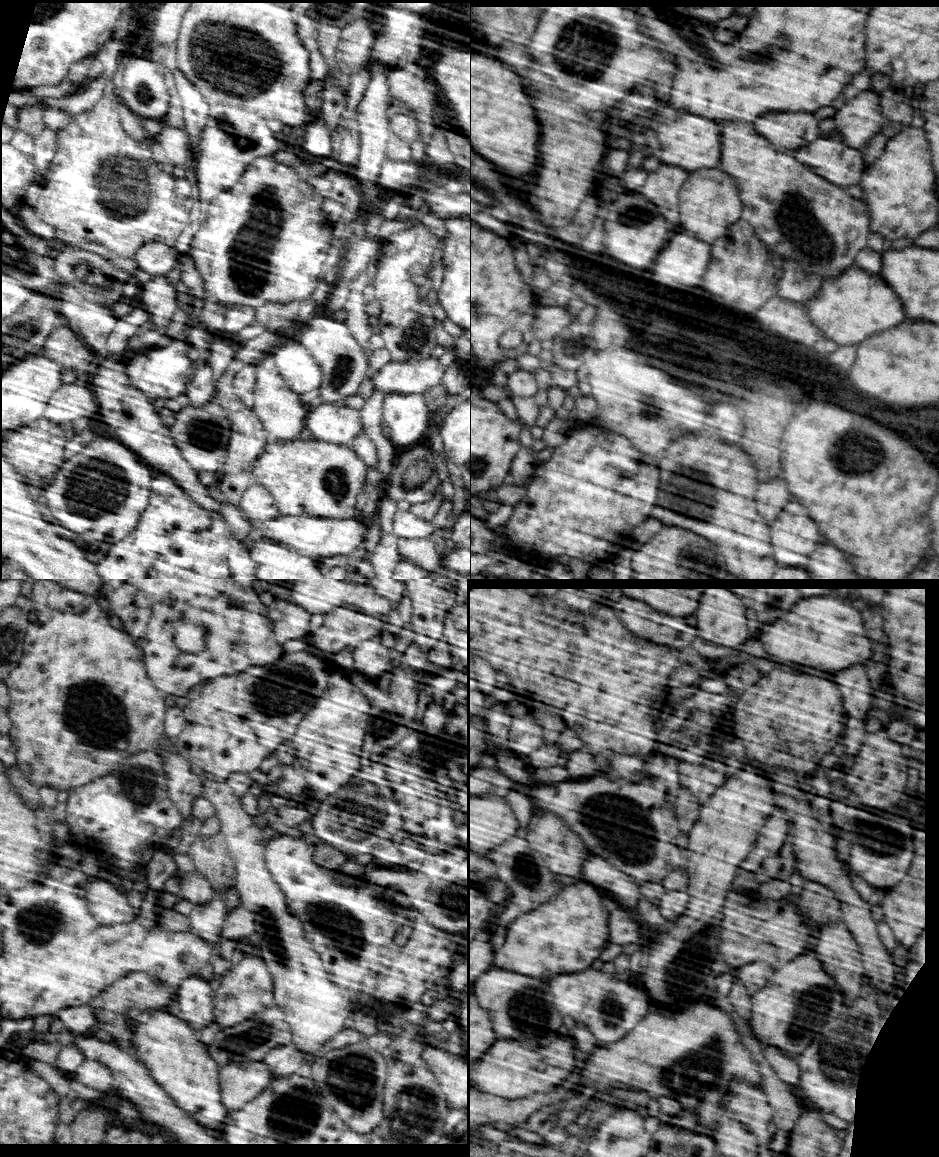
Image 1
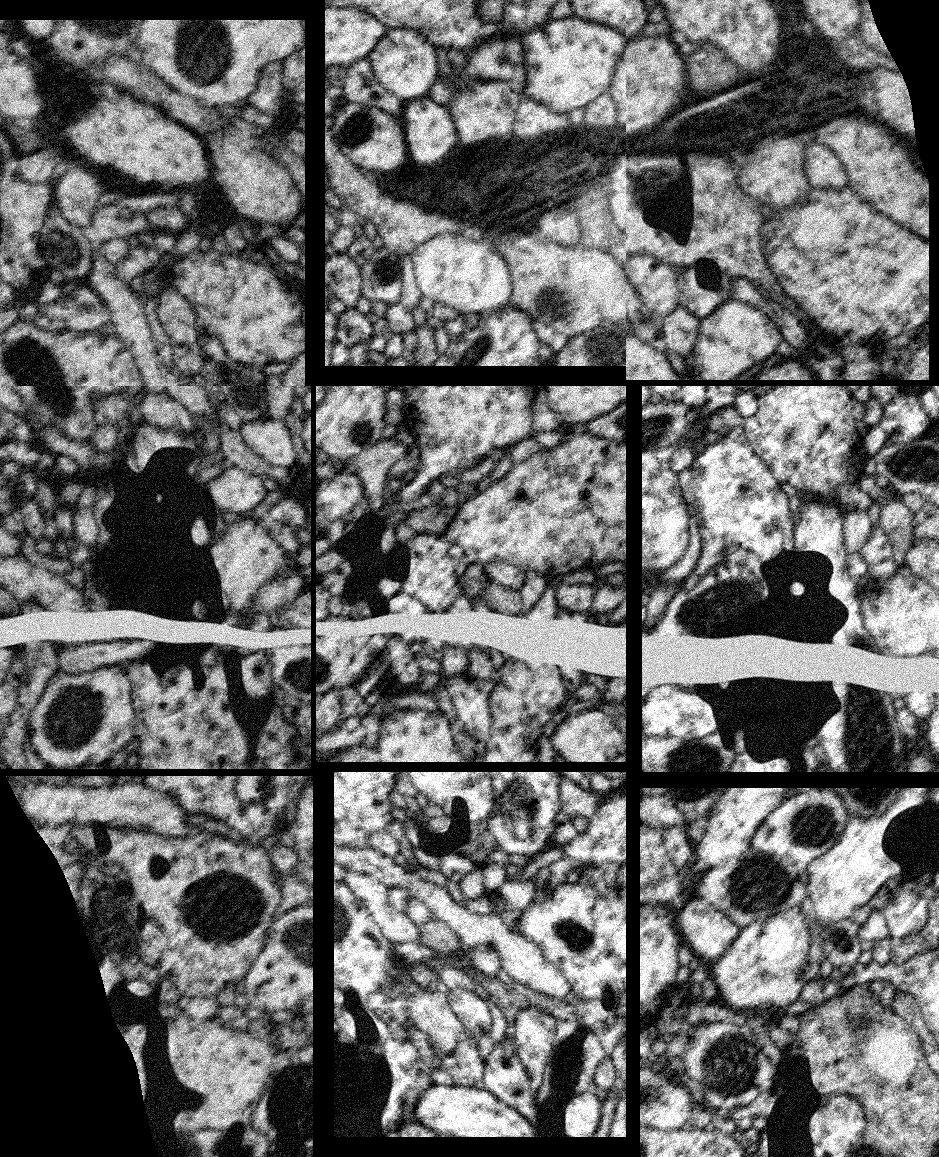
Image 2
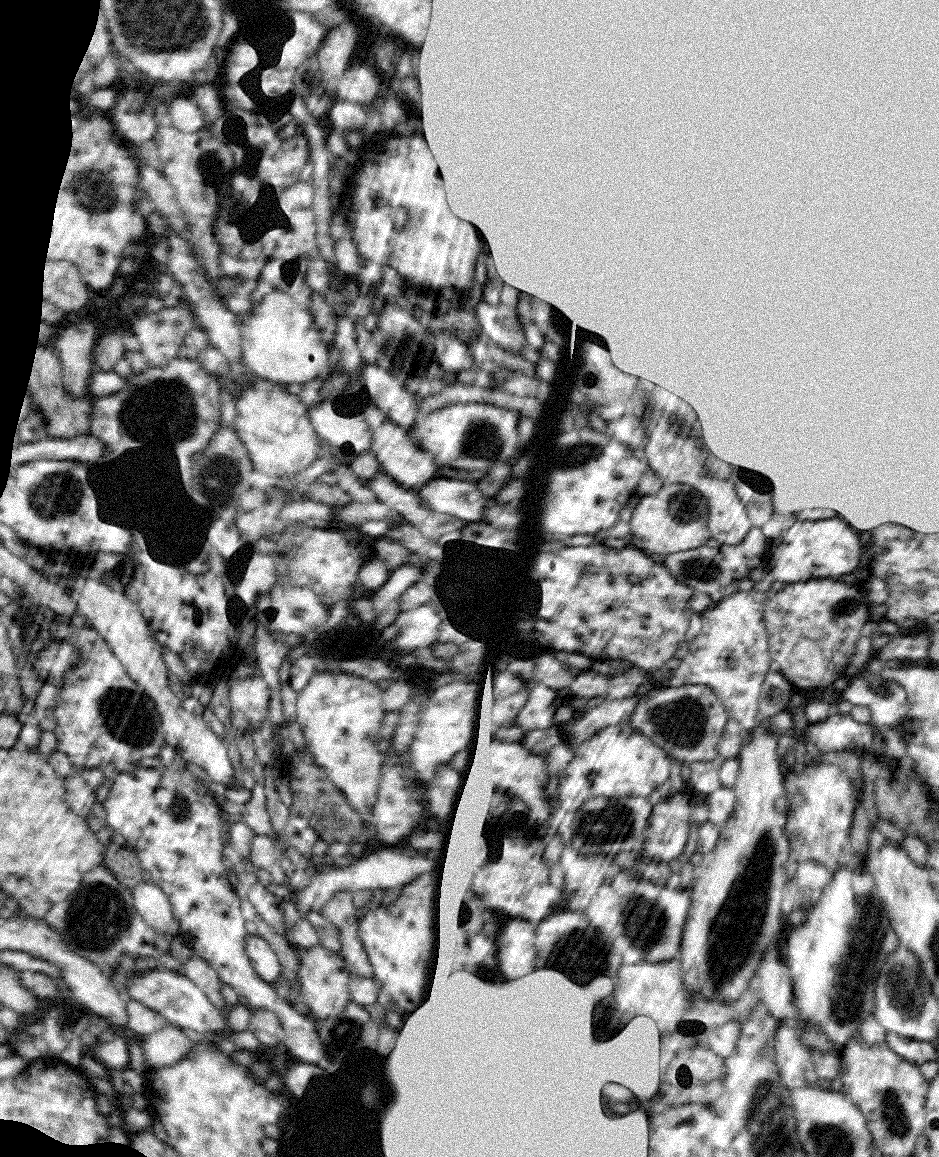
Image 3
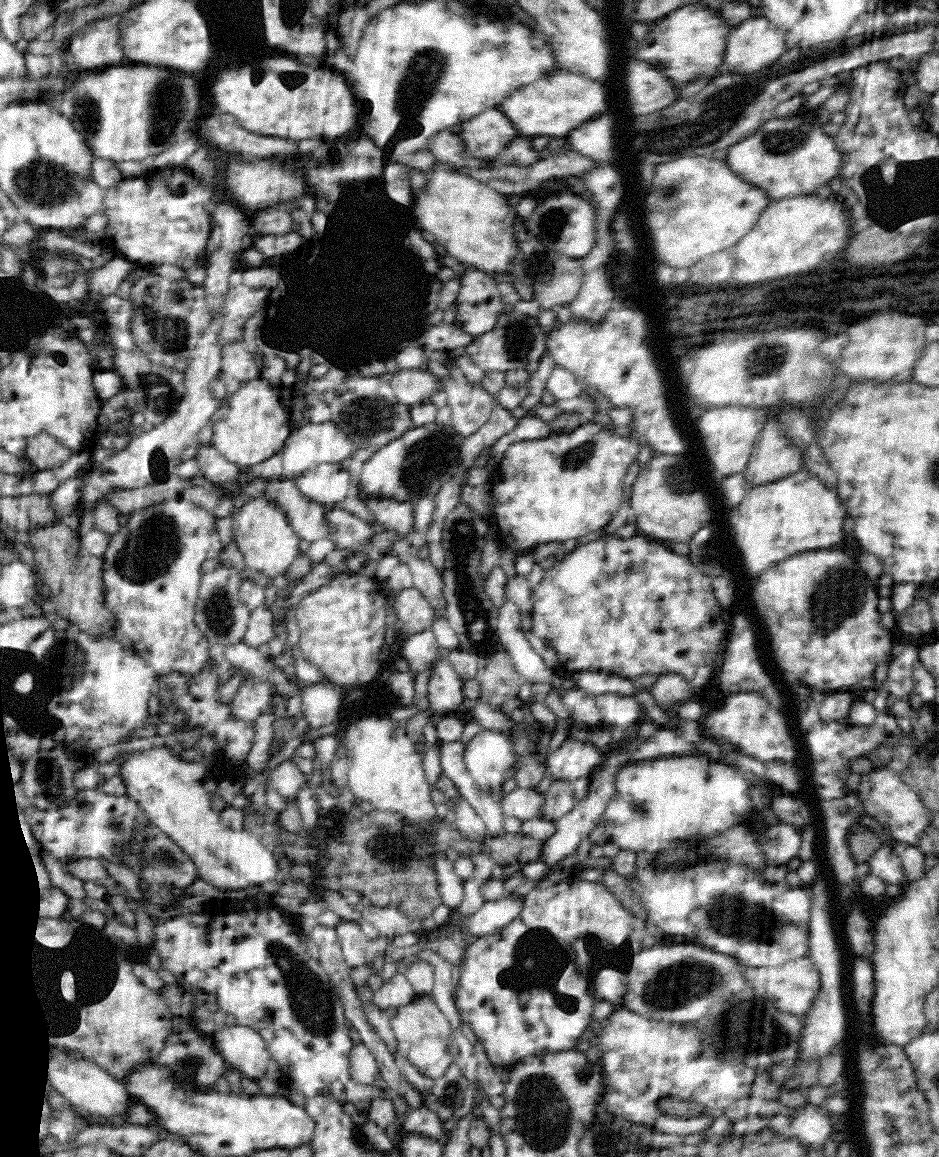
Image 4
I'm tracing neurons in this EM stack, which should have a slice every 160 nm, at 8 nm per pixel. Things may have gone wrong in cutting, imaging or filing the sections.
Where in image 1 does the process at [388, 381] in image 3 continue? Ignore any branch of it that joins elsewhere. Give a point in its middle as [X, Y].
[408, 417]

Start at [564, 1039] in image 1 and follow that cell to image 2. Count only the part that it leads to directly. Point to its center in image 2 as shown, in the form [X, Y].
[761, 968]

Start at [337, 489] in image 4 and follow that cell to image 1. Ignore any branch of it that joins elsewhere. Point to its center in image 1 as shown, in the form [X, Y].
[337, 424]

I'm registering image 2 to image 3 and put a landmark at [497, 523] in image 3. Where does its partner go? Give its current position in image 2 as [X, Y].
[406, 497]

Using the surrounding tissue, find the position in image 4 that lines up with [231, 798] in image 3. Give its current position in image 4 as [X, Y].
[299, 900]

